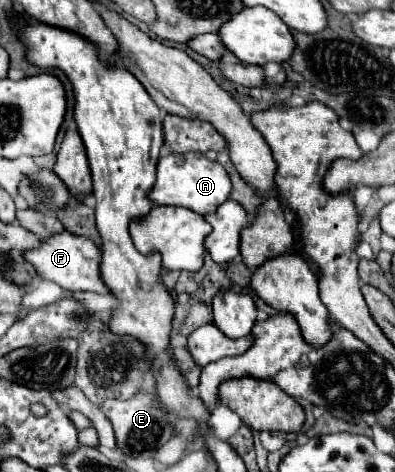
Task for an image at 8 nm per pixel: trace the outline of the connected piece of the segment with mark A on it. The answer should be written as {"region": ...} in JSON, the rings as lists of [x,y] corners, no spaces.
{"region":[[[183,153],[183,155],[167,155],[159,159],[157,183],[151,189],[149,199],[155,205],[179,205],[199,215],[209,215],[229,199],[229,193],[231,193],[229,175],[217,161],[207,159],[203,153]]]}

